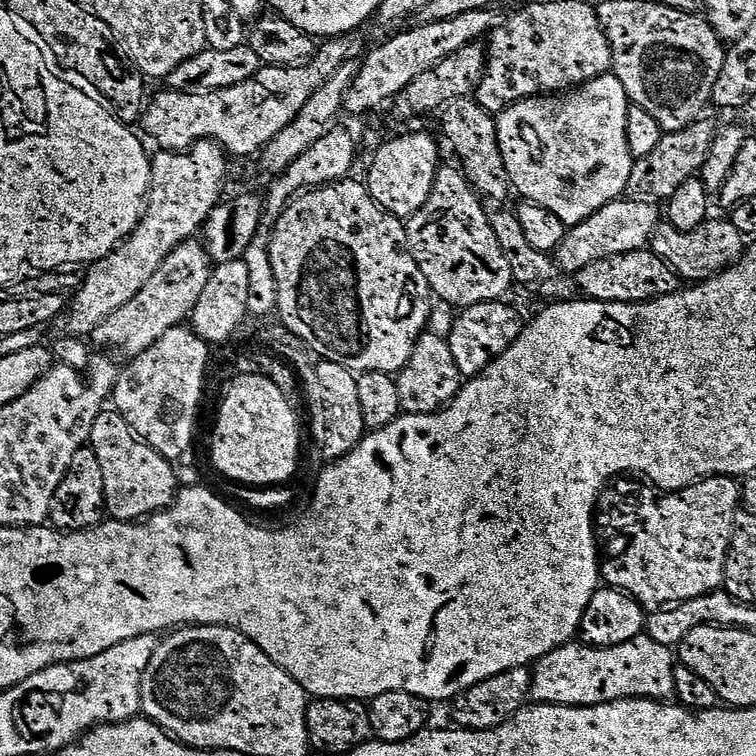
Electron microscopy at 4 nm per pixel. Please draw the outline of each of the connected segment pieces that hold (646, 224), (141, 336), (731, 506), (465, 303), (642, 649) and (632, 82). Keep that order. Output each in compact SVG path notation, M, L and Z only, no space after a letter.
M627 198L614 200L602 206L602 210L598 210L582 223L571 225L554 253L554 259L559 264L561 273L575 274L590 266L590 262L598 262L614 254L647 249L652 243L652 233L656 231L661 220L661 209L650 202L634 202Z
M199 239L180 244L133 301L101 319L104 321L93 330L91 343L100 348L113 348L127 358L142 355L158 342L158 338L162 338L162 334L181 327L191 317L194 306L198 306L198 298L202 298L202 290L206 290L206 282L210 282L213 267L212 259Z
M711 476L680 492L662 495L660 509L650 510L648 532L627 553L628 560L608 568L604 584L633 596L648 610L710 595L723 585L728 548L741 508L741 485L730 476Z
M444 166L437 171L436 181L426 206L415 212L406 224L408 247L412 249L412 257L418 262L429 289L437 297L440 295L446 303L453 304L456 310L463 310L475 304L503 301L507 297L504 295L514 288L510 262L506 262L506 254L502 254L502 246L498 246L498 238L488 221L489 209L480 204L483 204L481 197L472 189L463 171L456 166Z
M642 635L613 648L594 648L583 642L573 642L555 648L537 660L532 672L532 700L538 704L561 704L575 708L593 708L595 704L609 704L619 700L659 700L668 702L675 697L674 670L678 663L673 649Z
M711 24L704 27L704 44L640 44L640 38L630 34L626 36L628 44L622 38L609 38L612 47L611 71L622 82L629 101L642 106L646 114L654 117L654 122L665 132L686 130L688 126L705 119L707 108L712 104L714 86L718 82L718 74L722 74L724 57L726 55L725 41L712 29Z

